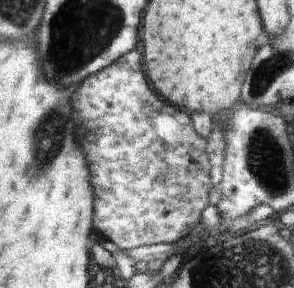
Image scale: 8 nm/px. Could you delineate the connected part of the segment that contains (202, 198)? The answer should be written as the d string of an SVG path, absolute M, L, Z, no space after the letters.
M132 50L131 52L128 52L127 54L124 54L121 58L118 58L111 66L108 66L107 68L103 68L99 70L99 72L96 72L95 74L92 74L91 76L88 76L83 80L83 82L80 82L80 84L77 87L77 90L74 95L74 99L71 100L71 104L73 107L73 114L71 118L75 120L76 122L79 122L79 126L83 126L85 129L85 136L83 137L83 142L80 141L81 144L83 144L83 150L85 151L85 160L89 162L89 170L91 172L95 172L93 174L93 178L91 178L91 184L93 184L93 190L95 190L95 210L93 210L93 228L97 230L97 232L101 232L107 240L111 240L115 246L119 246L119 248L133 248L135 249L135 246L140 247L143 245L154 245L154 244L159 244L161 242L165 243L175 243L179 240L182 240L187 236L187 234L191 234L191 230L197 226L197 224L201 224L201 212L207 208L207 205L211 204L209 201L209 192L211 192L211 188L213 188L213 184L211 184L211 164L209 164L209 158L207 158L207 142L205 138L201 138L197 132L195 132L195 128L193 128L192 124L192 117L187 114L187 112L183 112L183 110L177 110L175 108L175 105L169 103L168 101L165 101L163 98L159 96L157 92L152 88L150 85L150 81L148 80L146 74L143 72L143 67L142 67L142 54L139 54L137 50Z

